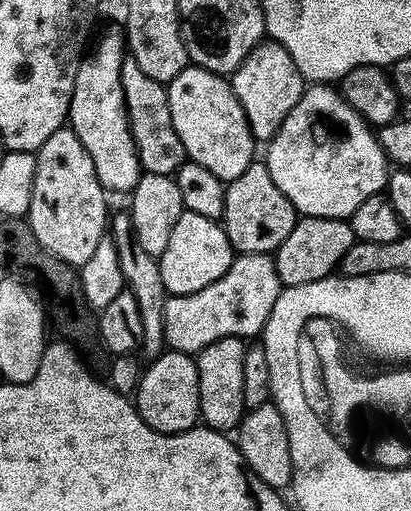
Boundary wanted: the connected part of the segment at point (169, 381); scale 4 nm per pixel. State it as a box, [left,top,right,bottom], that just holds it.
[136,349,200,435]

